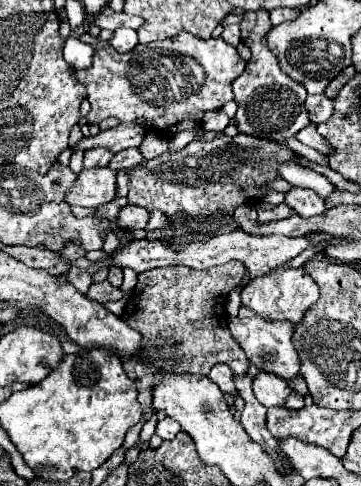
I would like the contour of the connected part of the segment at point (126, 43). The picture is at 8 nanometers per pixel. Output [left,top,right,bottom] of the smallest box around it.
[110,27,138,53]

